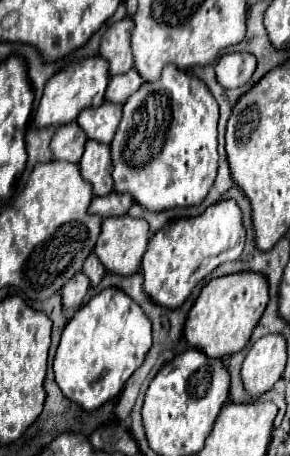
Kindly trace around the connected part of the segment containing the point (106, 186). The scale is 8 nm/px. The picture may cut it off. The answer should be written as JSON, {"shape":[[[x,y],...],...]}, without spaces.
{"shape":[[[88,141],[78,167],[80,167],[82,177],[88,183],[92,183],[94,195],[106,195],[114,189],[112,161],[110,161],[110,147],[108,145],[102,145],[98,141]]]}

